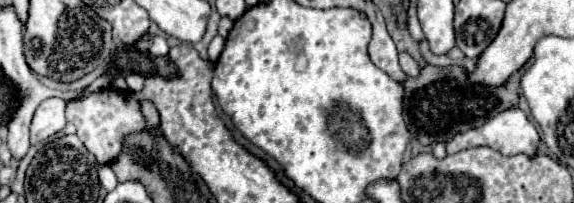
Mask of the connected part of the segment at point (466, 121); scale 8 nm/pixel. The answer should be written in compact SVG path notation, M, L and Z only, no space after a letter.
M425 66L417 78L403 80L403 120L411 132L411 136L425 148L435 142L449 142L455 134L467 132L471 128L479 128L495 114L517 106L519 100L519 80L527 66L517 70L503 86L487 86L475 84L467 78L467 72L461 66L437 68Z

